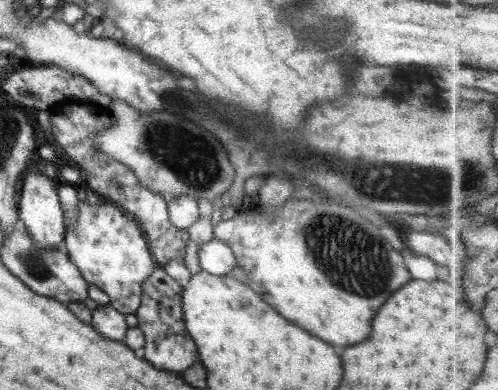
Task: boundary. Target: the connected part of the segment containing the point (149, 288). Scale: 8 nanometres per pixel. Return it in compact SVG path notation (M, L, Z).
M157 266L142 283L141 303L135 315L145 336L145 357L158 370L182 372L198 361L198 347L185 327L182 312L183 288L164 269Z

